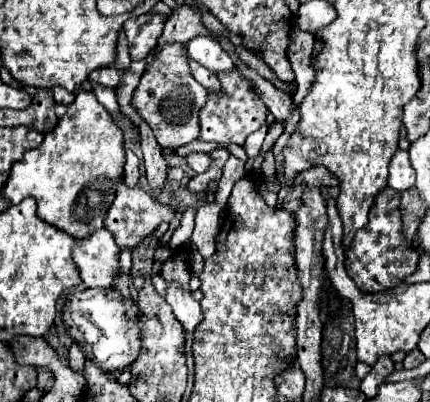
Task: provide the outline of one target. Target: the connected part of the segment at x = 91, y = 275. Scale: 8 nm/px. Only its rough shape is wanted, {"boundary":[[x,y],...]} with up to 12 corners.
{"boundary":[[104,228],[72,250],[86,288],[112,288],[120,250]]}

